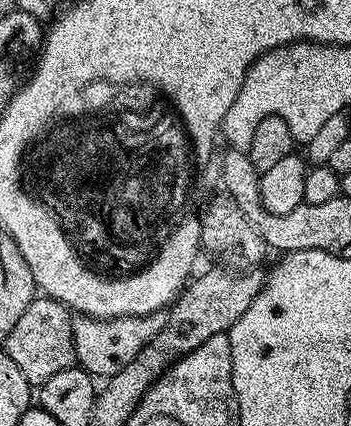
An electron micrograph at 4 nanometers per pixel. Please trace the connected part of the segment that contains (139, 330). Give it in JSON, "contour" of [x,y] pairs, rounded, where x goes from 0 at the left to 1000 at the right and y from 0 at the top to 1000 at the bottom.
{"contour":[[[476,725],[444,728],[405,744],[316,749],[262,746],[239,737],[208,739],[202,777],[211,782],[219,857],[268,887],[291,883],[288,890],[302,892],[330,880],[462,775],[476,749]]]}

